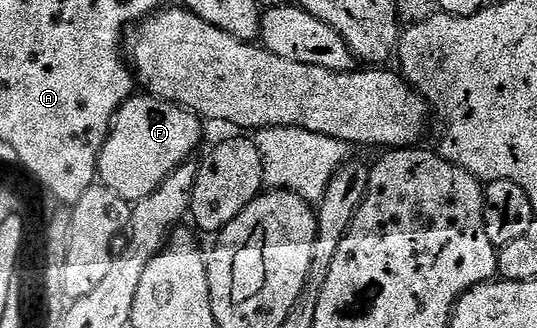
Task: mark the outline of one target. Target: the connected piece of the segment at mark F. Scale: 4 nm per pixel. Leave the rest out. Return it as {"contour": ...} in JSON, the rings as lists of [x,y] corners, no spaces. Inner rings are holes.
{"contour":[[[147,93],[133,94],[118,109],[118,113],[112,119],[112,126],[108,128],[108,139],[100,151],[100,165],[98,179],[103,186],[110,188],[118,197],[129,201],[135,201],[142,197],[150,197],[174,169],[178,169],[184,163],[193,158],[196,146],[200,143],[200,126],[202,120],[199,115],[180,107],[176,103],[167,103],[164,99],[158,99]]]}

